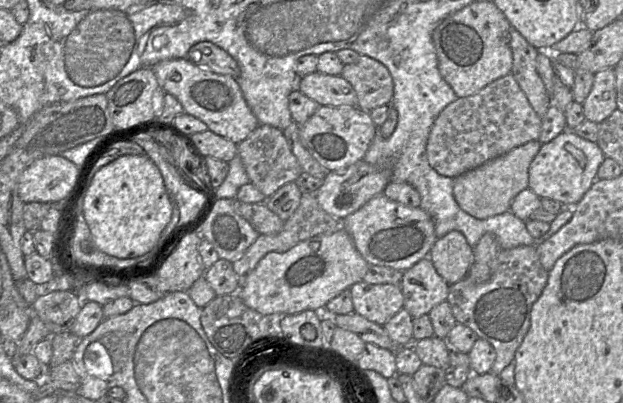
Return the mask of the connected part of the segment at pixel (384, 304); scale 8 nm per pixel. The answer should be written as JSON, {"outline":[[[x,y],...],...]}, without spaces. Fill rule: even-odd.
{"outline":[[[357,282],[350,287],[354,312],[380,325],[403,308],[403,294],[397,284]]]}

